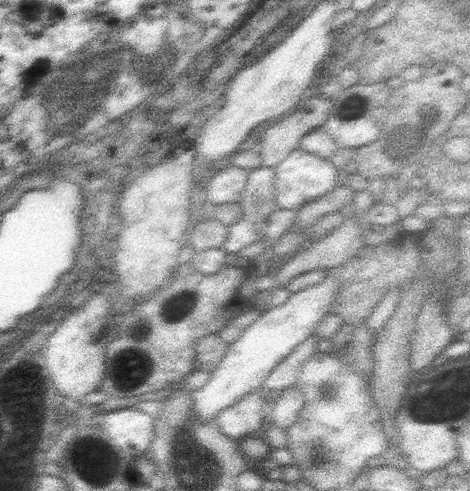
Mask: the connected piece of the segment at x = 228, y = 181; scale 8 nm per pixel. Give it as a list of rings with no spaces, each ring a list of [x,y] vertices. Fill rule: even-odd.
[[[230,166],[230,168],[218,172],[208,184],[208,202],[214,206],[240,202],[242,192],[246,188],[248,174],[250,174],[248,170],[242,170],[236,166]]]

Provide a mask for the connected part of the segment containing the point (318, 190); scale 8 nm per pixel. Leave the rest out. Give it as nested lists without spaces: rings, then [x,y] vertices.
[[[296,148],[280,166],[276,176],[276,200],[280,208],[300,208],[308,202],[314,202],[316,198],[324,196],[326,192],[334,190],[338,178],[338,168],[332,164],[332,160],[324,160],[316,154],[310,154],[302,148]]]

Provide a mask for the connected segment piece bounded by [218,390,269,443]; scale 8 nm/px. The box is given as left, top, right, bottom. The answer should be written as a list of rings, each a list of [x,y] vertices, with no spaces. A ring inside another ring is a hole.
[[[250,392],[250,396],[246,396],[244,400],[238,400],[236,406],[226,408],[222,412],[222,416],[218,416],[218,426],[220,430],[232,438],[242,442],[252,434],[260,429],[262,424],[268,422],[268,418],[264,420],[264,414],[269,412],[262,412],[262,404],[264,398],[260,396],[260,392]]]

